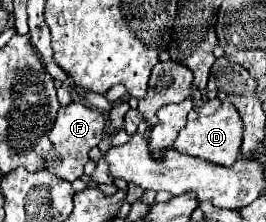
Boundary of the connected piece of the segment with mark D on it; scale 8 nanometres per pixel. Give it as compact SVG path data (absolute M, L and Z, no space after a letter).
M222 104L210 116L198 118L194 122L188 120L176 138L174 150L188 154L188 156L202 158L202 160L210 160L220 166L232 166L240 156L240 144L242 144L242 118L234 106Z

